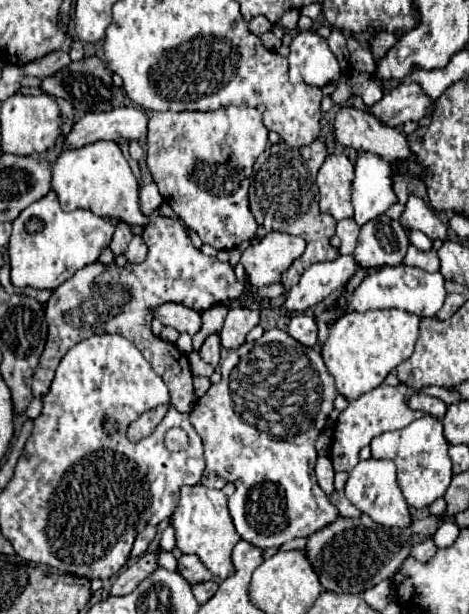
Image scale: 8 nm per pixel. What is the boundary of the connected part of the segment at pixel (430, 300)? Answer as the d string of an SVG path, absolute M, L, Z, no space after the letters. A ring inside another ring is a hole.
M400 264L400 266L386 266L382 270L378 270L376 274L372 274L370 278L366 278L358 290L354 290L350 302L348 302L348 308L344 310L334 310L332 306L328 306L318 318L316 318L316 324L318 324L318 342L322 346L324 342L324 336L326 336L326 326L330 320L336 320L340 314L344 312L350 312L350 310L358 310L358 312L366 312L366 310L380 310L380 308L402 308L406 312L412 312L412 314L418 314L422 318L430 318L434 316L442 304L444 304L444 298L446 298L446 290L444 290L444 276L440 272L426 272L422 268L414 268L414 266L406 266L406 264Z

